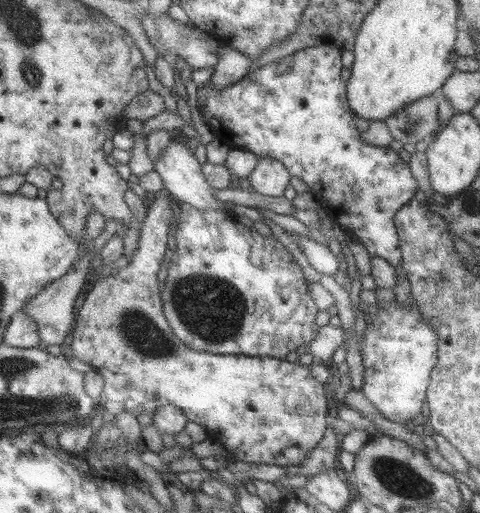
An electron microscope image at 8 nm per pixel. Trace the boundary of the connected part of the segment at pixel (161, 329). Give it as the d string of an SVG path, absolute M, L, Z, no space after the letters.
M166 188L159 193L151 196L148 203L148 214L143 226L141 226L140 245L138 251L133 256L133 261L128 263L126 267L113 272L109 277L101 279L97 282L84 300L83 306L78 312L76 319L76 329L71 340L71 348L73 357L81 362L89 363L93 371L99 372L105 379L104 394L100 398L99 405L113 401L121 401L124 404L124 410L134 416L139 414L155 415L158 408L173 404L183 408L183 412L190 421L206 426L211 430L211 434L215 436L215 440L223 443L228 448L236 460L251 464L275 464L277 466L295 466L302 464L309 457L311 451L321 443L323 437L327 434L327 416L329 416L329 398L327 398L327 389L330 385L326 385L315 375L311 373L309 365L303 365L298 362L288 362L286 359L278 359L269 356L247 356L247 355L220 355L199 349L191 348L179 339L170 325L166 312L164 310L164 300L162 298L161 282L159 282L159 270L163 266L163 258L167 254L167 234L171 231L171 216L173 216L173 208L171 203L174 197Z

